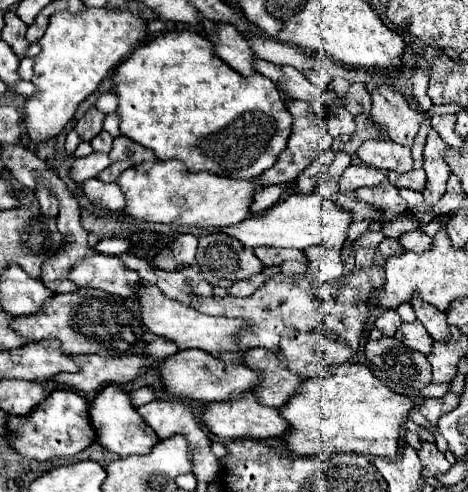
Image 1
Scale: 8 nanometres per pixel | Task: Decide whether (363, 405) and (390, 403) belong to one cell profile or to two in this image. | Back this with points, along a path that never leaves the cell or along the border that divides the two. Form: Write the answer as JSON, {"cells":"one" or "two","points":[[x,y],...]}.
{"cells":"one","points":[[377,407]]}

